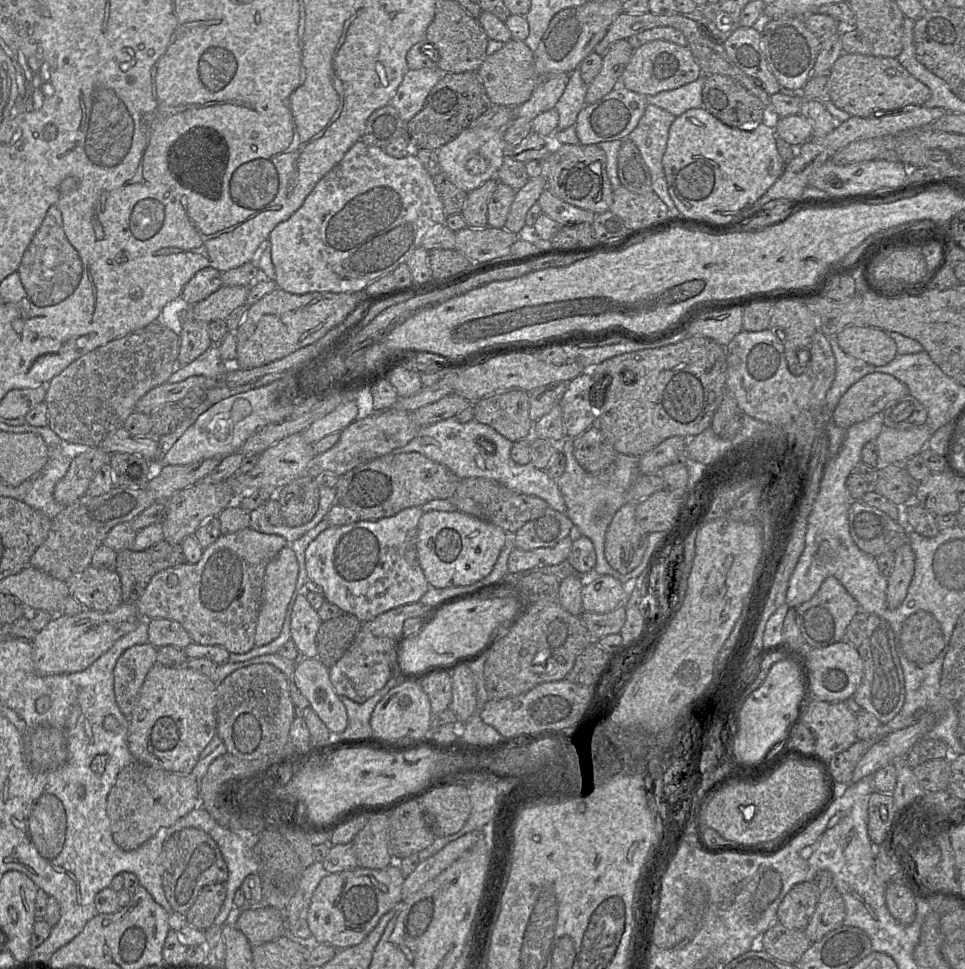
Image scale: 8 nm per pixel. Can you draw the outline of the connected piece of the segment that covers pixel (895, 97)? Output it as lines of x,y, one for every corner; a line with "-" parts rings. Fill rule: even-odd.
843,52
831,68
828,80
830,100
851,116
869,117
906,106
922,106
931,97
930,89
891,57

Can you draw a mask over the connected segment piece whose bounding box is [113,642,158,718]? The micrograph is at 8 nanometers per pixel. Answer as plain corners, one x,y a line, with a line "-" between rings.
151,643
128,648
113,670
114,693
120,711
130,718
146,675
157,663
158,648

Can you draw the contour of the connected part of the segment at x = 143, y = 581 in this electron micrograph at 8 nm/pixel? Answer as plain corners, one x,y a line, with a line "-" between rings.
166,540
143,550
134,551
130,548
117,553
114,570
120,577
123,603
137,603
151,579
162,570
176,567
186,563
185,556
180,544

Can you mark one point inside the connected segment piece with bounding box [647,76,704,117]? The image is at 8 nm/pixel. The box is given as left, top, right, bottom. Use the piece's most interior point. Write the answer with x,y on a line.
677,101

